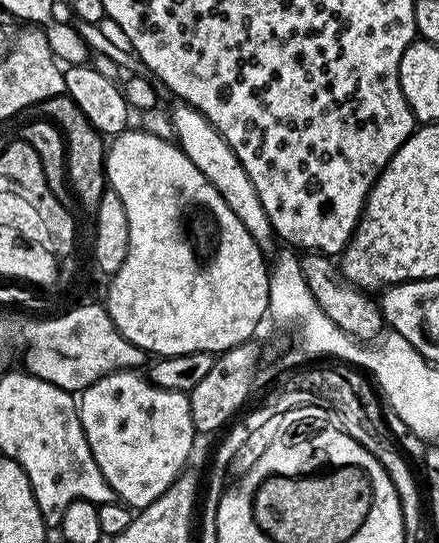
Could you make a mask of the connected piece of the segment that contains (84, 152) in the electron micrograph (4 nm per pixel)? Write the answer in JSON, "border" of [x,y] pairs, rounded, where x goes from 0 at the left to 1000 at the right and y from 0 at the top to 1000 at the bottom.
{"border":[[[153,175],[116,179],[91,188],[87,206],[93,217],[125,227],[146,247],[146,276],[155,295],[155,337],[164,344],[171,376],[175,379],[182,376],[200,396],[216,396],[223,389],[223,374],[232,374],[232,359],[246,337],[239,254]]]}

